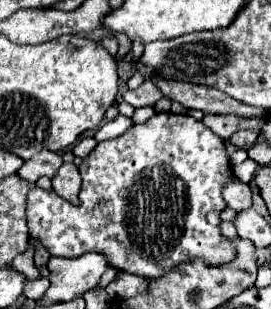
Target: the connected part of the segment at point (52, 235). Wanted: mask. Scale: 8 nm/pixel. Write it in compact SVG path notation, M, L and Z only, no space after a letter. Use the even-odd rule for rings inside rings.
M156 113L146 123L132 125L124 135L98 143L78 169L82 175L78 205L62 199L52 189L44 191L36 187L28 193L30 237L40 239L50 255L76 259L96 251L106 257L108 267L146 279L160 279L170 269L192 259L218 267L236 257L234 243L220 231L220 213L226 209L222 189L232 179L232 165L226 143L208 131L202 121L190 115Z

